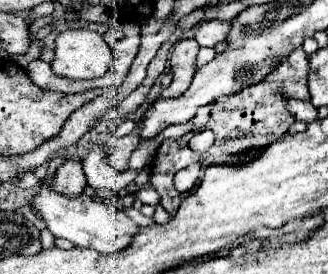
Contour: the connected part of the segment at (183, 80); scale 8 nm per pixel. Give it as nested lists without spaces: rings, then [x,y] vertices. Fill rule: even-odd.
[[[180,40],[172,48],[170,58],[170,70],[172,70],[172,84],[162,90],[162,98],[178,98],[186,92],[186,88],[192,84],[194,72],[196,72],[196,54],[198,54],[198,42],[196,40]]]

